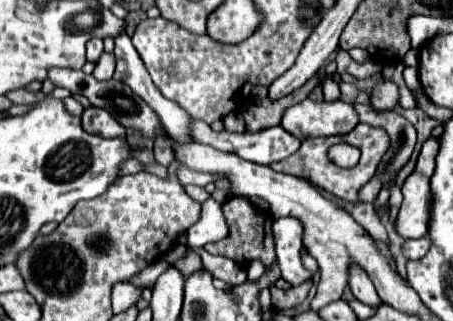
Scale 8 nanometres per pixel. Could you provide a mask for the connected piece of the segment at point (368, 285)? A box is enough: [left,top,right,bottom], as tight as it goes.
[350,269,380,305]

